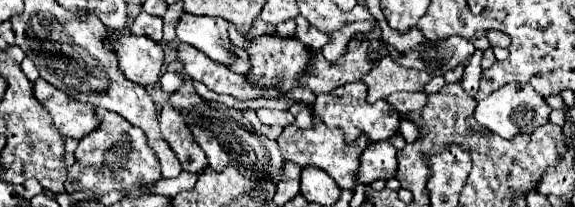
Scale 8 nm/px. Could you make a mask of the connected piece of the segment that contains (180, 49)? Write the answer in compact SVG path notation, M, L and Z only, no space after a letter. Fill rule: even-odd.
M176 46L178 60L184 64L184 72L202 84L206 84L210 90L218 94L230 94L238 100L254 100L260 94L260 88L246 82L244 76L234 74L226 66L216 66L210 58L204 58L198 50L192 50L192 46Z

